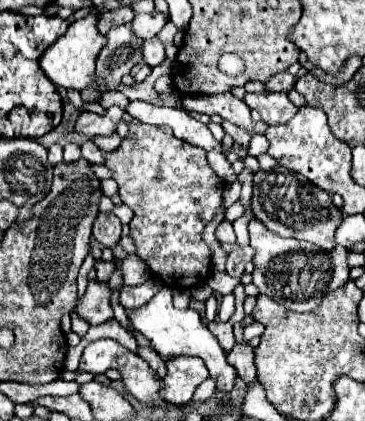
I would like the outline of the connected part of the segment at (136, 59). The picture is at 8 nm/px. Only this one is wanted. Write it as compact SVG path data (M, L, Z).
M131 24L115 26L107 32L107 44L97 58L95 80L99 88L121 82L123 74L143 60L143 40L131 30Z

